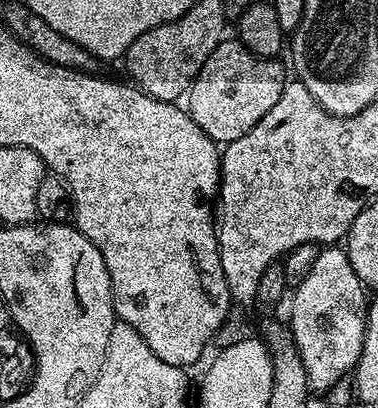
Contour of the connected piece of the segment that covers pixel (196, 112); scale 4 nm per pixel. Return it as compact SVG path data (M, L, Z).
M227 37L223 42L209 53L209 61L201 65L201 73L197 73L195 80L191 82L191 89L185 96L185 110L193 121L204 131L216 145L226 145L237 141L237 137L245 137L273 105L277 105L285 85L289 82L289 75L283 72L283 67L279 64L278 58L262 59L253 54L245 45L239 42L238 38Z

